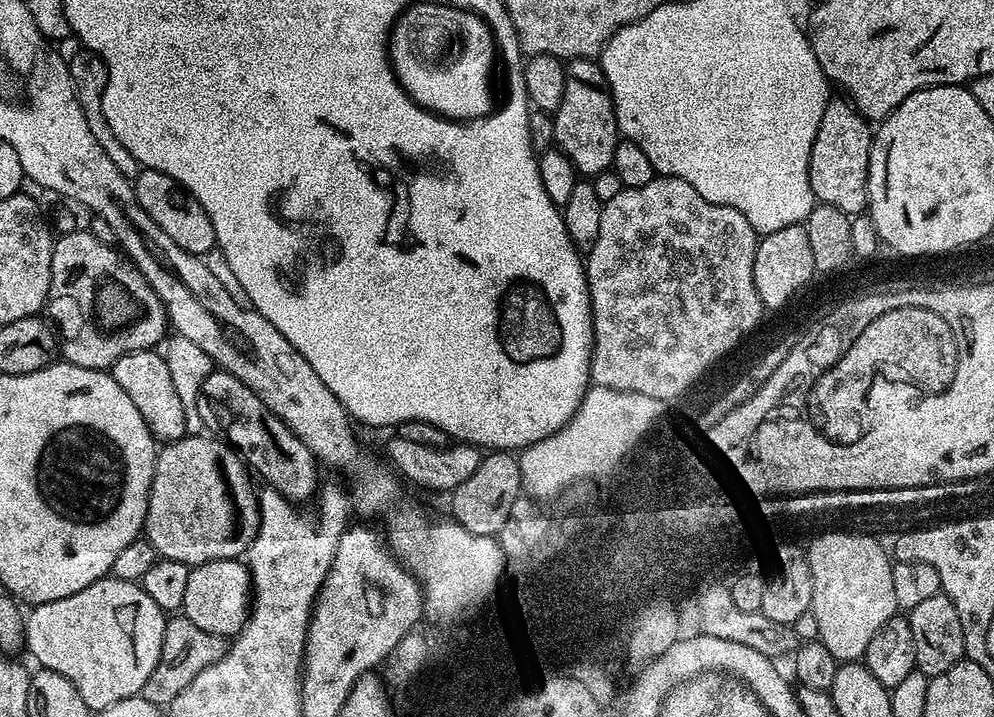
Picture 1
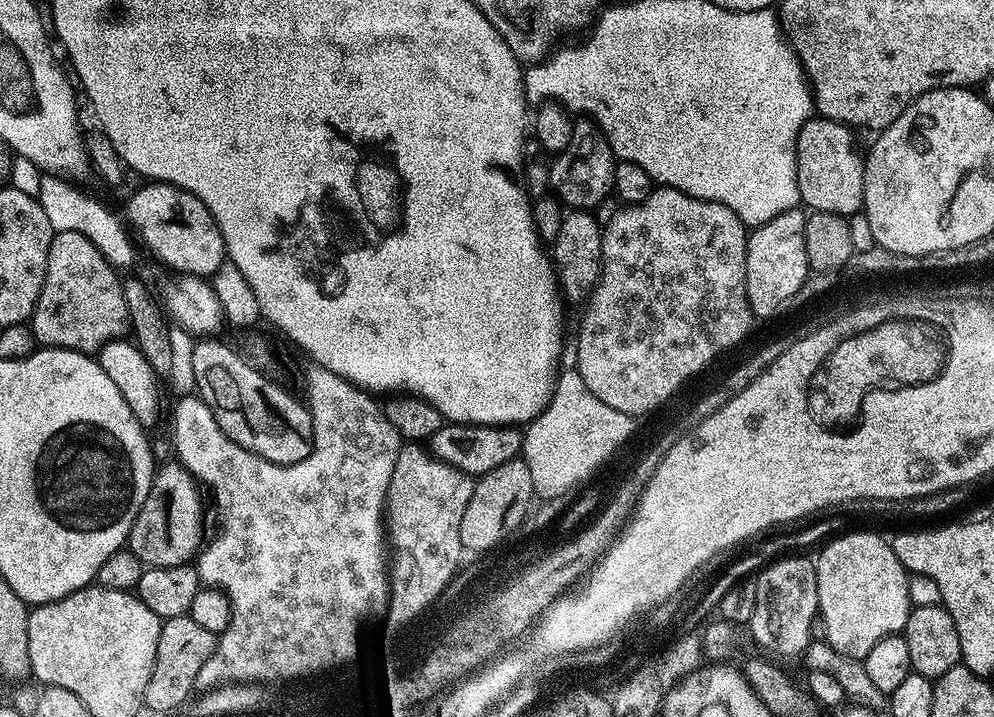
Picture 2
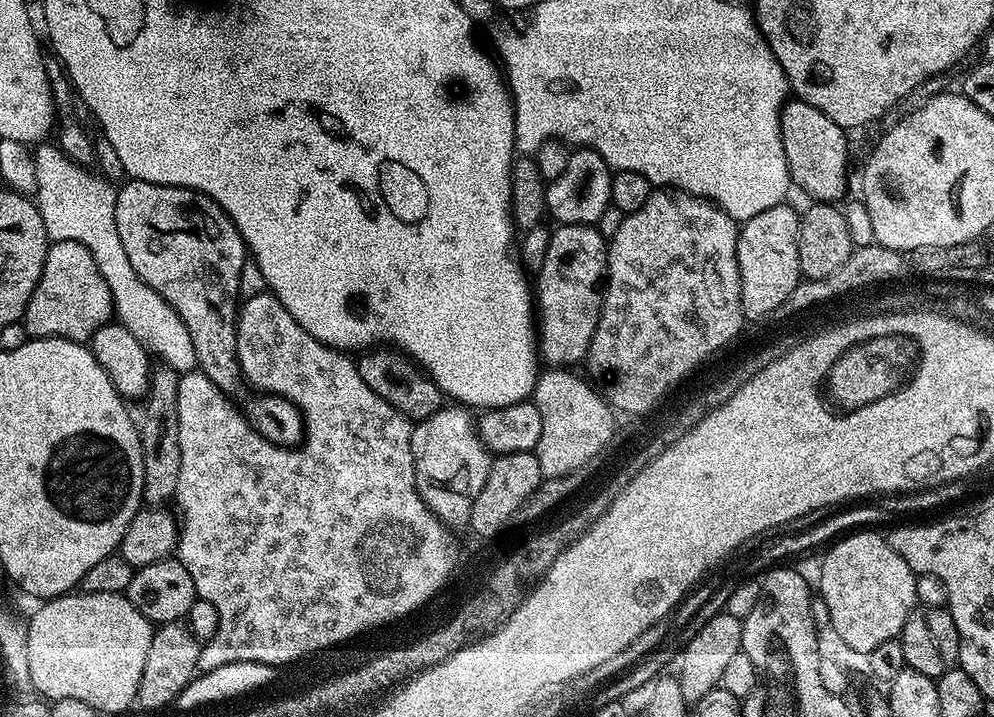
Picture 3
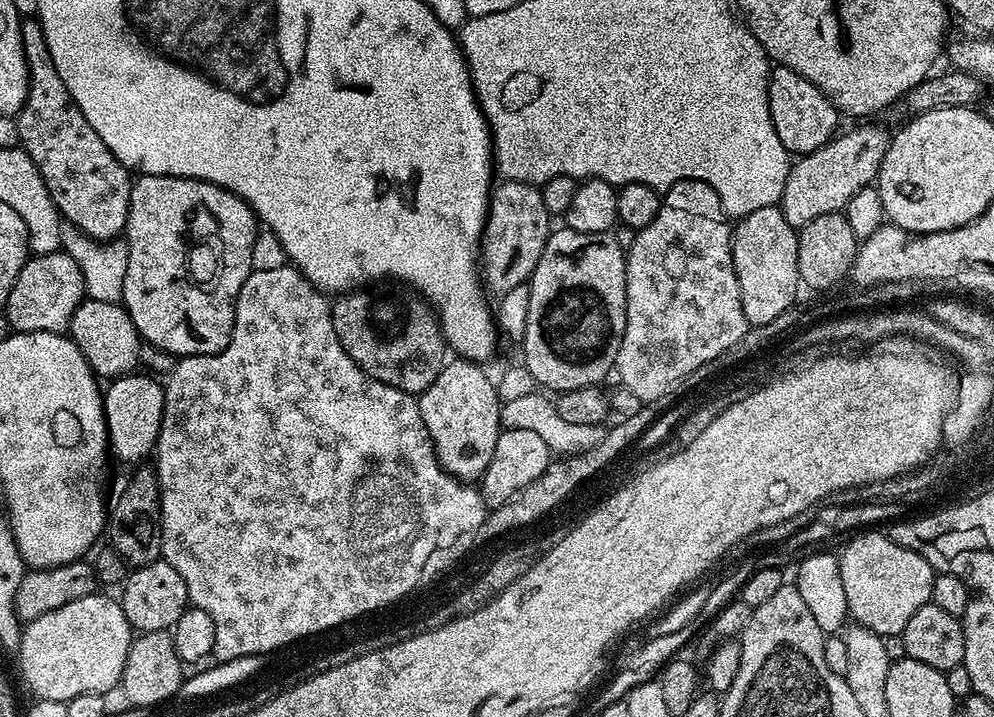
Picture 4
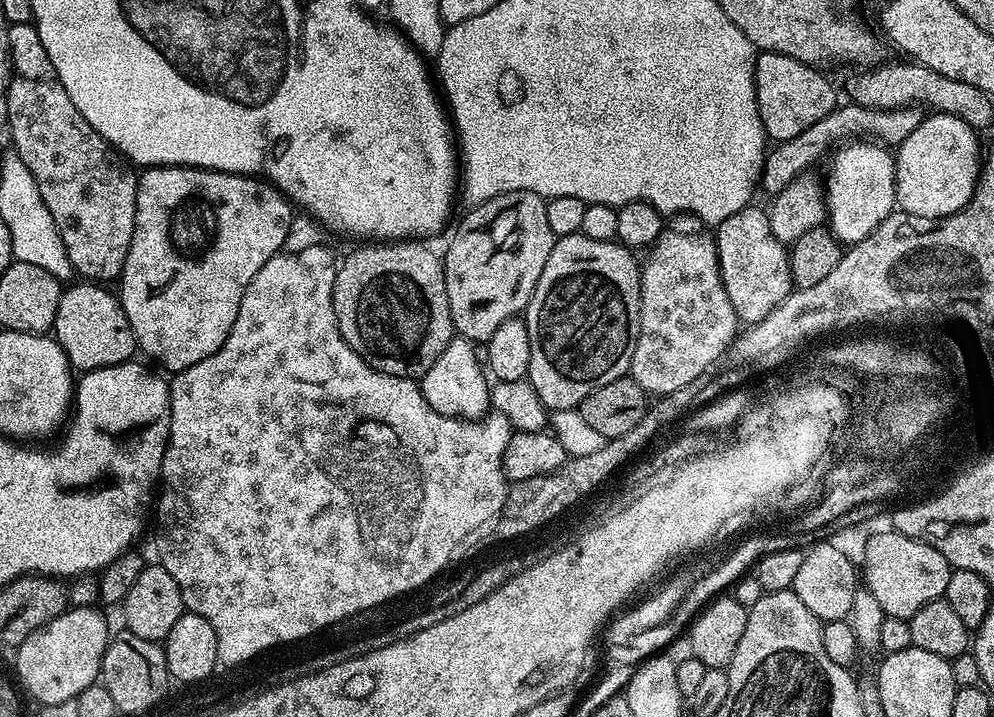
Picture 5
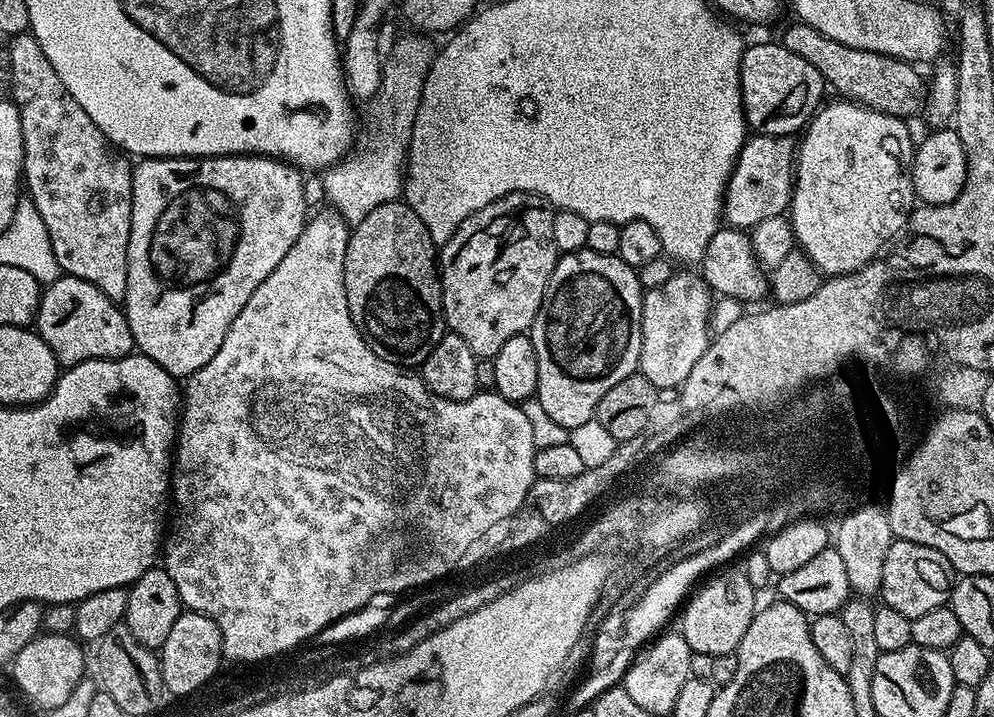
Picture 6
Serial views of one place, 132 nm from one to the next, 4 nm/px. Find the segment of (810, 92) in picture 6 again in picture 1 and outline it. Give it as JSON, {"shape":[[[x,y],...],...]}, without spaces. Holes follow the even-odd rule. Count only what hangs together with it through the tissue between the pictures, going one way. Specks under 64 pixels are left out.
{"shape":[[[829,99],[822,114],[822,122],[810,150],[810,186],[819,203],[849,214],[860,214],[868,207],[868,167],[874,132],[859,108],[847,99],[839,99]]]}

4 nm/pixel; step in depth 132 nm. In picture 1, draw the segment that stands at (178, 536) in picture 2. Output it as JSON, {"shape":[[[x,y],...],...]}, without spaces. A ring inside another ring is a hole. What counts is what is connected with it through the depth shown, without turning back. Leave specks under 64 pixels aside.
{"shape":[[[200,435],[183,436],[181,440],[163,445],[157,451],[142,533],[143,539],[154,546],[157,557],[189,566],[243,557],[254,542],[256,528],[260,524],[258,492],[255,487],[252,489],[253,477],[243,456],[215,435]]]}

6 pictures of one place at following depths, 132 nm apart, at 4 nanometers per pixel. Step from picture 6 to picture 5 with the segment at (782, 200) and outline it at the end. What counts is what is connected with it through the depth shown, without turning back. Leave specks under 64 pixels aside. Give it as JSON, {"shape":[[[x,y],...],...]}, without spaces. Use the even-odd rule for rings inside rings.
{"shape":[[[855,102],[847,103],[841,103],[833,108],[830,115],[820,117],[818,122],[814,122],[814,126],[802,130],[802,134],[789,140],[779,141],[772,146],[776,148],[769,147],[764,158],[762,188],[765,188],[769,194],[781,192],[793,178],[807,169],[804,168],[807,164],[818,159],[824,151],[825,153],[829,151],[828,144],[848,142],[853,138],[871,138],[873,141],[883,142],[888,146],[899,146],[918,123],[918,116],[912,113],[915,111],[908,108],[867,108]]]}

